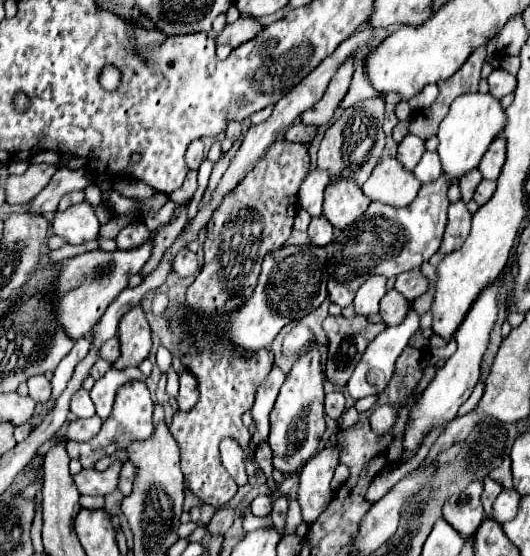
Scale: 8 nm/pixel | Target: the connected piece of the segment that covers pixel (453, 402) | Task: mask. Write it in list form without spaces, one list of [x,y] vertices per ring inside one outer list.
[[[494,281],[492,285],[488,285],[488,289],[484,289],[480,293],[480,297],[476,299],[476,303],[472,305],[472,309],[468,313],[468,319],[464,319],[464,323],[460,325],[460,329],[454,335],[454,339],[458,343],[458,351],[438,369],[432,383],[412,405],[410,415],[408,415],[408,429],[404,431],[404,451],[418,451],[422,447],[424,439],[428,437],[428,433],[432,429],[436,429],[438,425],[452,421],[458,413],[458,407],[470,397],[470,393],[478,381],[478,375],[480,375],[480,359],[486,351],[490,329],[496,323],[498,303],[500,303],[498,289],[500,289],[500,281]]]

